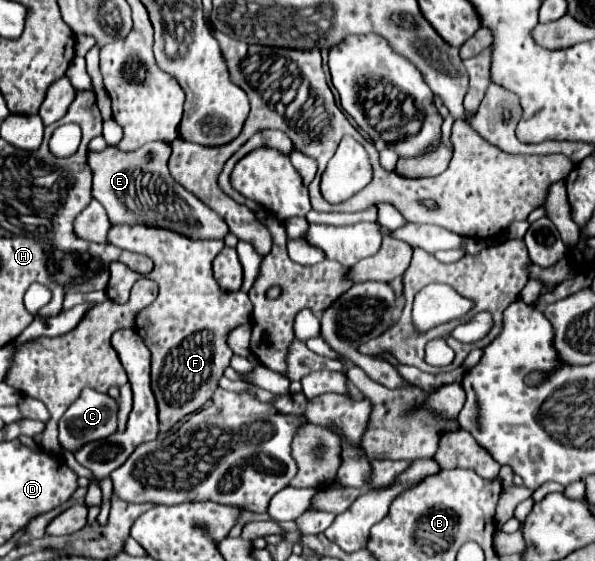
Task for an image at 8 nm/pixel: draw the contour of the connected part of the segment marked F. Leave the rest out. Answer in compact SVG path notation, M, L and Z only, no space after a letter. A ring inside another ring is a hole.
M112 225L108 231L108 243L126 251L148 255L156 263L154 271L146 277L158 283L158 297L146 309L136 313L134 327L152 353L152 391L158 401L160 431L164 433L170 431L188 413L198 411L212 397L222 377L222 371L224 367L228 367L228 361L232 357L232 351L228 347L228 333L242 323L250 323L252 303L244 291L230 293L216 285L212 261L224 247L222 239L190 239L170 229L146 225Z

